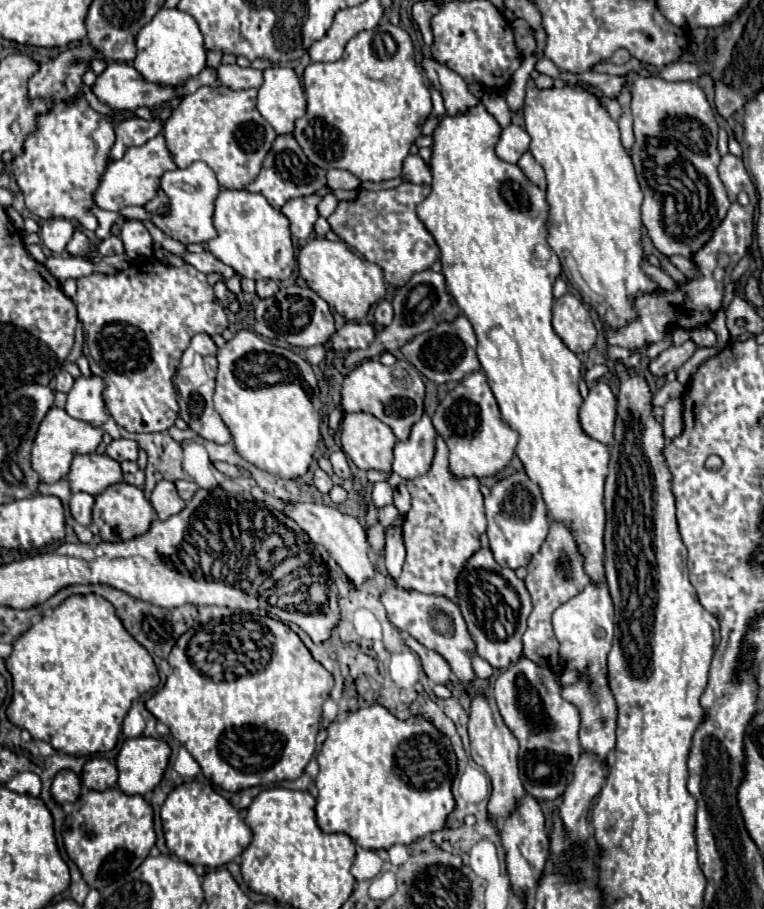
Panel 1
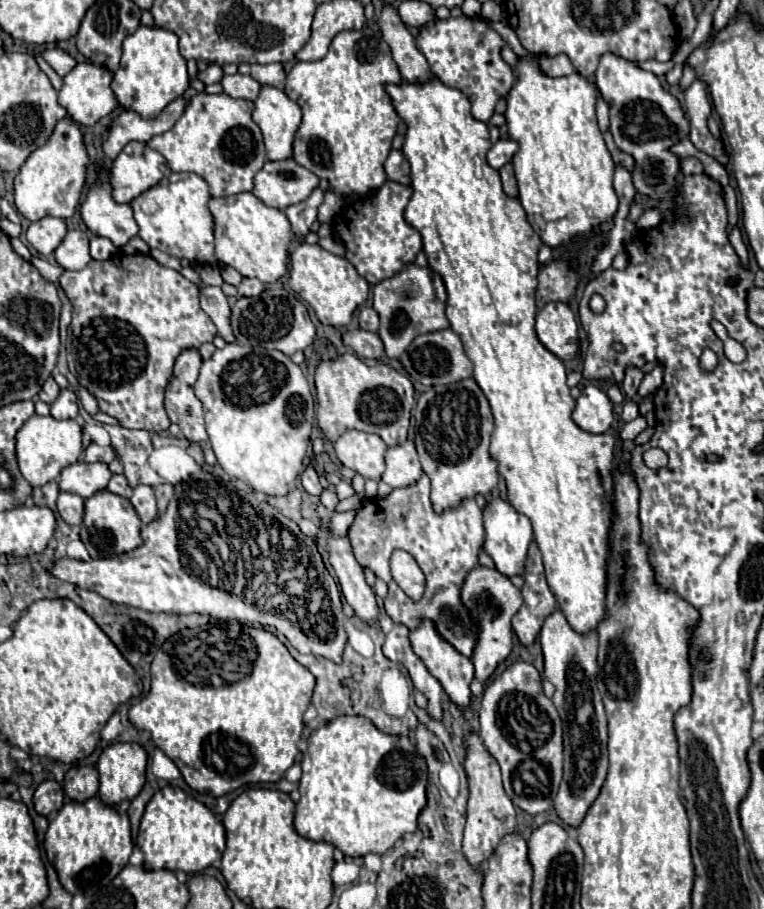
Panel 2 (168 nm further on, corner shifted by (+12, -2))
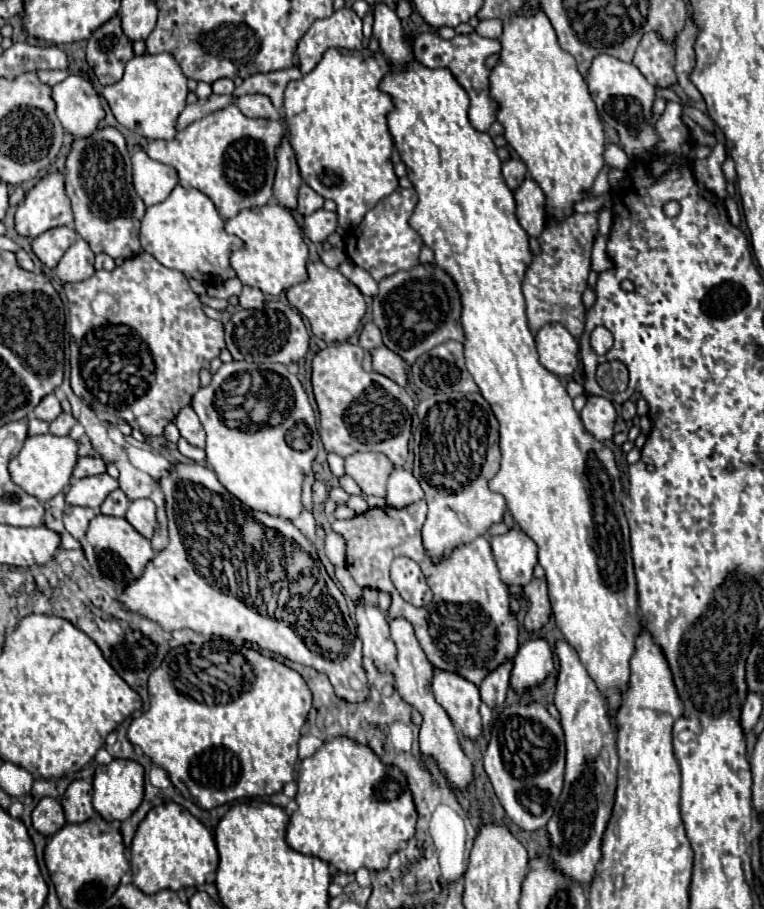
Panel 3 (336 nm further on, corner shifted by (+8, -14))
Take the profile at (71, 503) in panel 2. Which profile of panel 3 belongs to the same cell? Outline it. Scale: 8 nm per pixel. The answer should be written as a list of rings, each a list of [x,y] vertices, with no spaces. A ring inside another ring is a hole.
[[[66,506],[64,510],[64,526],[66,530],[76,538],[82,540],[86,536],[88,524],[94,518],[94,510],[92,508],[80,508],[80,506]]]

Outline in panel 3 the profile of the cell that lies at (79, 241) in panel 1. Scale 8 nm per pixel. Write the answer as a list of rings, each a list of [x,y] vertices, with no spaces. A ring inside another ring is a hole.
[[[82,238],[76,240],[76,244],[66,250],[54,272],[62,282],[82,282],[90,278],[94,274],[94,252],[88,242]]]

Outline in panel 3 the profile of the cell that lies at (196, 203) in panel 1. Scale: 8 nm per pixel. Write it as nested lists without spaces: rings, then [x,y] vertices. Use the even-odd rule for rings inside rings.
[[[176,186],[170,196],[146,208],[140,224],[142,250],[152,254],[162,266],[182,272],[186,278],[196,278],[206,286],[218,286],[236,276],[230,266],[230,254],[242,246],[240,238],[224,230],[224,222],[214,202],[196,188]]]

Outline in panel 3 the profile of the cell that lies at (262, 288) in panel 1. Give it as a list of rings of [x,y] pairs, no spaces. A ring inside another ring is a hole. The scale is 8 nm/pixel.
[[[244,286],[238,298],[240,298],[240,306],[242,308],[260,310],[260,306],[264,306],[264,294],[262,294],[262,290],[252,288],[252,286]]]

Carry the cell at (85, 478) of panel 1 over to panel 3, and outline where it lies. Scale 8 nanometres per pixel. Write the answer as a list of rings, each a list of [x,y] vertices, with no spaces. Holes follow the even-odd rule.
[[[108,474],[72,480],[72,484],[66,492],[66,504],[98,508],[104,502],[104,498],[116,488],[118,488],[118,482]]]

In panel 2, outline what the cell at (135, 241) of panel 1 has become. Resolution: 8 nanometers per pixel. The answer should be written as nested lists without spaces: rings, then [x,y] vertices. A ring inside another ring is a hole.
[[[106,160],[96,162],[96,168],[96,184],[88,190],[86,200],[80,206],[80,216],[92,234],[108,238],[116,248],[122,248],[132,236],[138,234],[132,206],[118,204],[112,198]]]

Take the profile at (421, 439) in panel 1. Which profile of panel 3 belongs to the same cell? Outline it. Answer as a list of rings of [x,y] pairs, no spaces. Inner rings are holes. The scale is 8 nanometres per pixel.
[[[394,468],[394,472],[388,478],[388,494],[386,494],[388,506],[404,508],[420,498],[424,498],[424,490],[420,488],[416,476],[404,468]]]

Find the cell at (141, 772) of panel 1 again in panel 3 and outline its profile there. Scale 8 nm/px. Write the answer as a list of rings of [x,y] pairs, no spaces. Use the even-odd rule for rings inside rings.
[[[112,760],[110,764],[102,764],[96,768],[96,774],[94,774],[94,798],[92,798],[92,804],[96,808],[96,812],[104,818],[104,820],[126,820],[130,818],[140,802],[144,798],[144,768],[136,762],[136,760]]]

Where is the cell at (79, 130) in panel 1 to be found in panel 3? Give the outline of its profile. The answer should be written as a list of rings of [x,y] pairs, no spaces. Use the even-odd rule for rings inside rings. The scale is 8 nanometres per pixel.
[[[50,172],[28,190],[24,202],[16,210],[16,230],[22,236],[36,238],[38,234],[56,228],[72,226],[74,214],[64,190],[64,174]]]

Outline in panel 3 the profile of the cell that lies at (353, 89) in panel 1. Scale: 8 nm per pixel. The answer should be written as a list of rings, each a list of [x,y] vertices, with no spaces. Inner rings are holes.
[[[330,48],[320,64],[304,78],[290,82],[284,94],[284,118],[290,130],[290,142],[296,150],[300,176],[322,198],[336,202],[338,224],[344,230],[358,226],[368,210],[372,210],[382,198],[398,188],[398,178],[390,160],[394,142],[386,124],[386,114],[394,106],[392,100],[378,90],[378,84],[388,74],[388,70],[390,64],[382,52],[370,52],[368,48]]]

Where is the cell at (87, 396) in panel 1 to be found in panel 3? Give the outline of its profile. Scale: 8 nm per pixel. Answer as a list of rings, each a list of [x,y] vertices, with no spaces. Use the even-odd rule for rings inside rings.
[[[62,412],[54,422],[50,422],[50,434],[66,436],[74,424],[76,424],[76,418],[72,414],[64,414]]]

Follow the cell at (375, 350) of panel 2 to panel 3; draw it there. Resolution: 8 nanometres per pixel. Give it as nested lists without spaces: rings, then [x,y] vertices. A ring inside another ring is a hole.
[[[380,346],[380,348],[372,350],[370,354],[372,354],[372,366],[378,374],[388,376],[390,380],[394,380],[400,386],[408,384],[408,364],[398,354],[388,350],[386,346]]]

